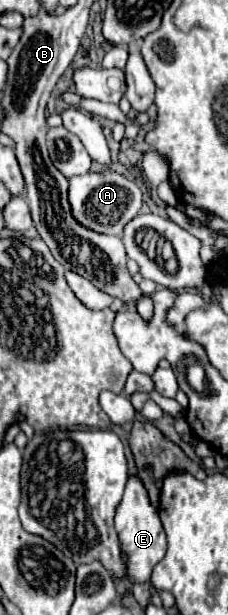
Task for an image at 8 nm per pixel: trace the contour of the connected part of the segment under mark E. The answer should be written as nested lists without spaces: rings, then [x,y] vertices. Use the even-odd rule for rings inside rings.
[[[138,476],[128,478],[124,498],[116,508],[114,526],[116,526],[116,532],[120,536],[122,550],[128,558],[128,576],[136,582],[148,582],[150,574],[152,574],[152,568],[164,558],[166,532],[164,532],[164,528],[160,524],[160,516],[158,516],[156,508],[150,504],[148,492],[146,492],[146,488],[144,488],[144,484]]]

